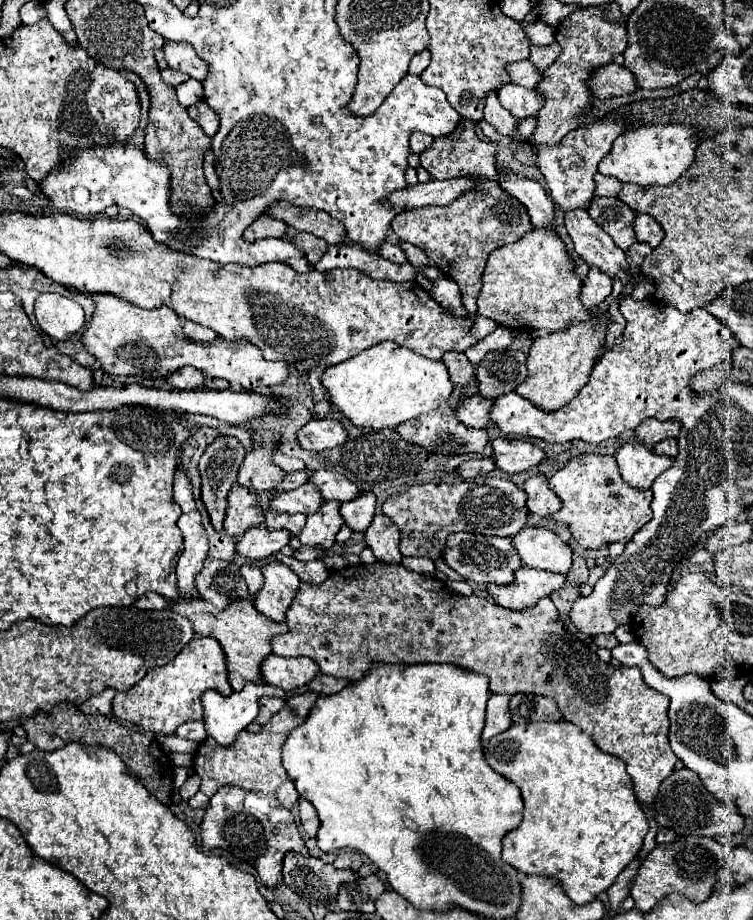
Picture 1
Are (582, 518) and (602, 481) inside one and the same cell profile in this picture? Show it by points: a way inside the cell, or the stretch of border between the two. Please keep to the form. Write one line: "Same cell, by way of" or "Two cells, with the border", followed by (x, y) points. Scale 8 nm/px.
Same cell, by way of (586, 509), (591, 475)

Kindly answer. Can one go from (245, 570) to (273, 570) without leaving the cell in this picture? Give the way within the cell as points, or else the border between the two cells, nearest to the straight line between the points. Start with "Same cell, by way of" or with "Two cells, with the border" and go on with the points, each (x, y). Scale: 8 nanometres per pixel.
Two cells, with the border (251, 596), (255, 596), (255, 594), (260, 590), (260, 587), (264, 584), (264, 576), (261, 568)

